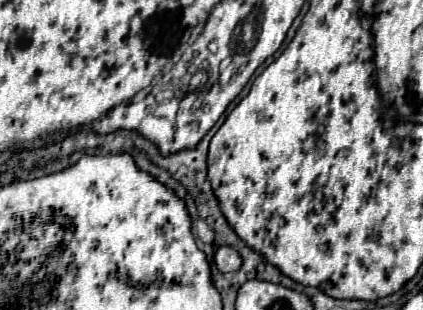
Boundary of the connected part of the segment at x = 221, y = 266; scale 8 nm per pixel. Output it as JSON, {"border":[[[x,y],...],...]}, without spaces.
{"border":[[[220,246],[216,248],[214,252],[214,264],[216,268],[222,272],[222,274],[232,274],[240,268],[242,264],[242,258],[240,254],[234,250],[234,248],[228,248],[228,246]]]}

